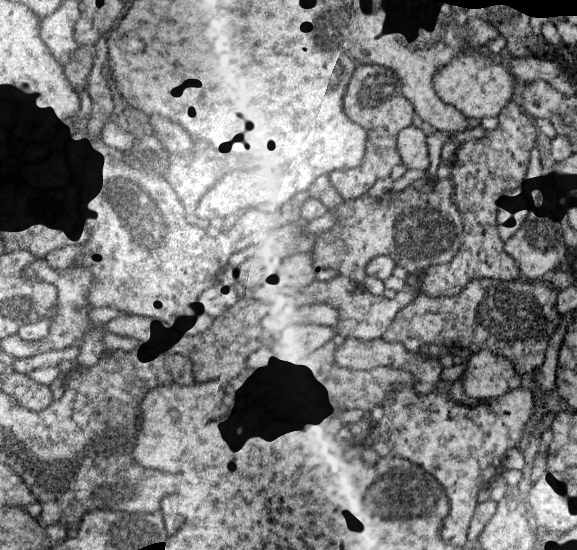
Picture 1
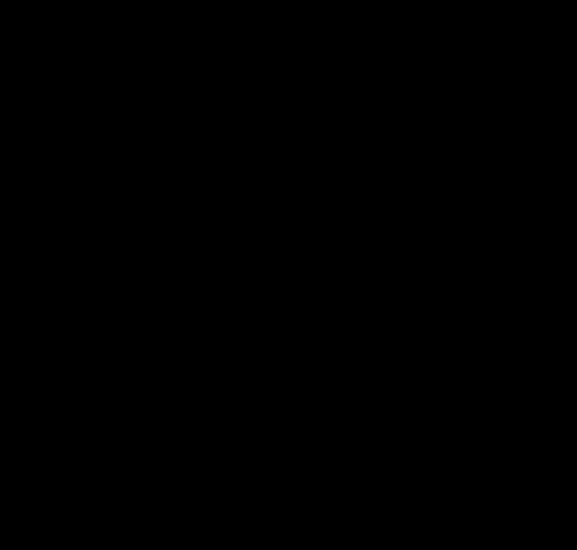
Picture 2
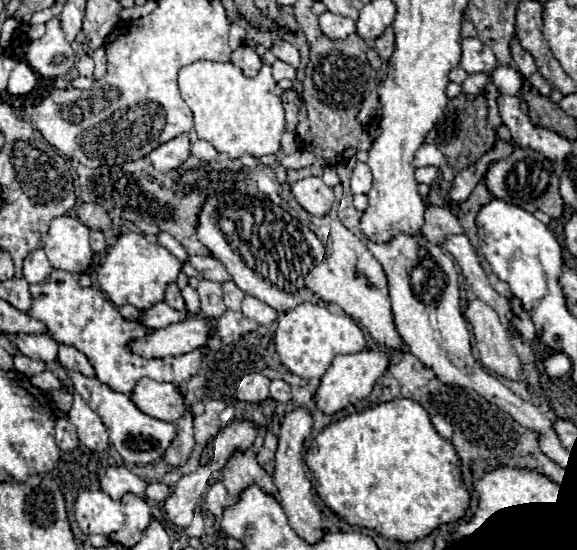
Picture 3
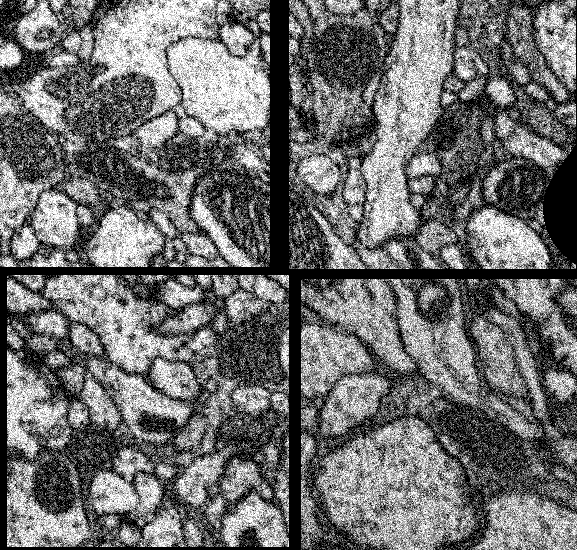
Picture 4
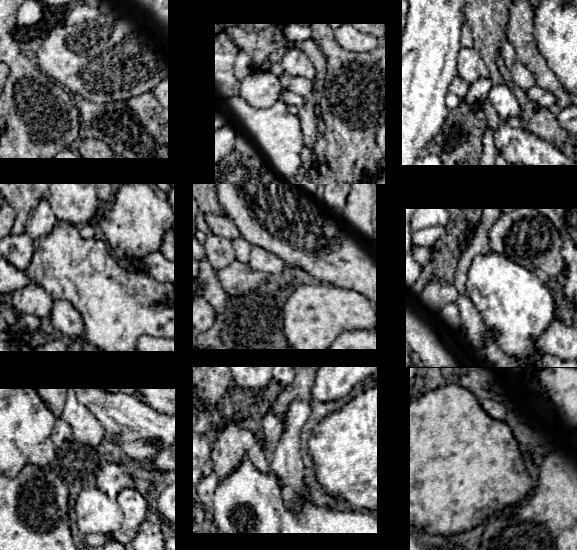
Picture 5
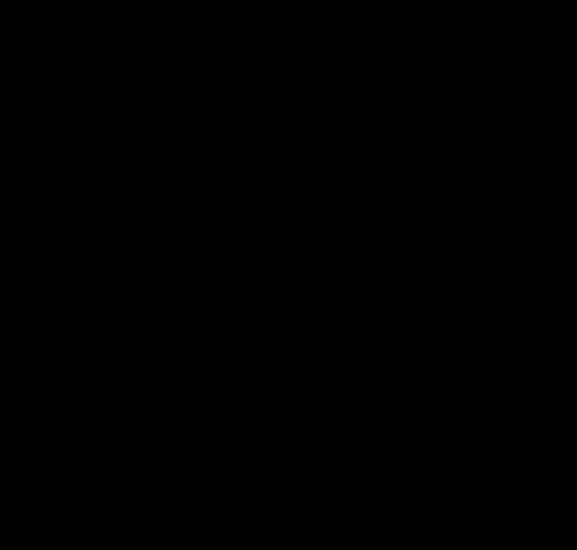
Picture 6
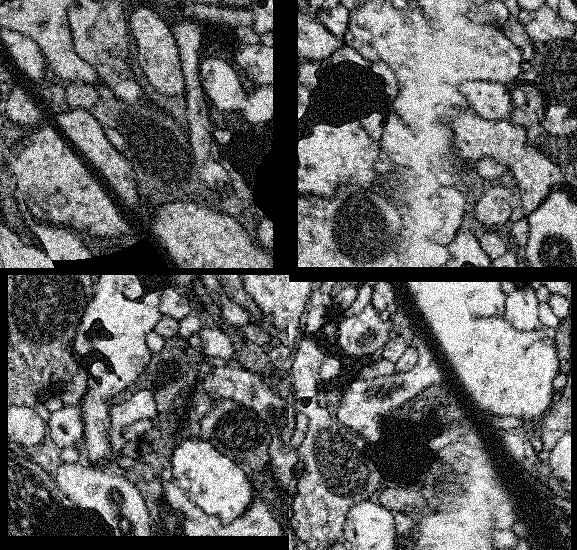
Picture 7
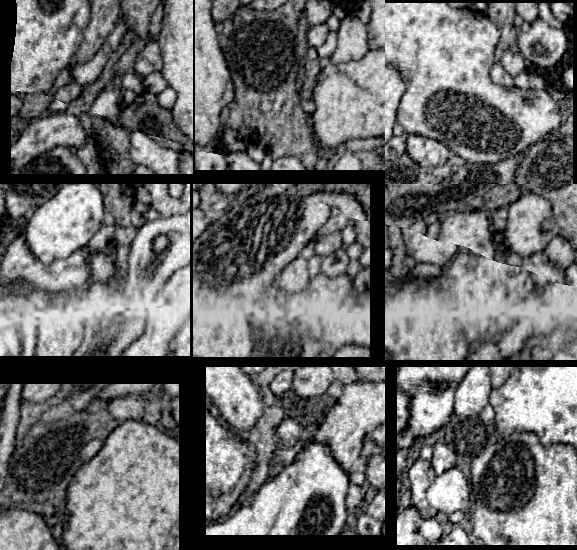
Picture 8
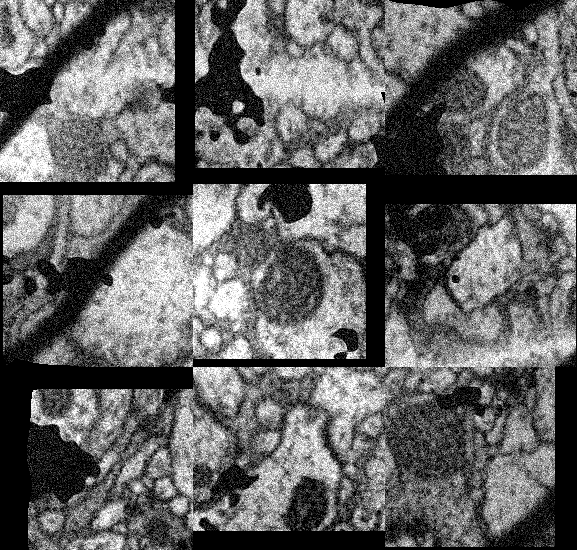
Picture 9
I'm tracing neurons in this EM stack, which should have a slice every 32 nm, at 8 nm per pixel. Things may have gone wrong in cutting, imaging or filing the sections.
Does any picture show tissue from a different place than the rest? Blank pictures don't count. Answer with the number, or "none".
1

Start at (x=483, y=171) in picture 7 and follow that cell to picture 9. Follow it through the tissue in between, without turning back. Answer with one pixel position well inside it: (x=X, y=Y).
(x=371, y=428)

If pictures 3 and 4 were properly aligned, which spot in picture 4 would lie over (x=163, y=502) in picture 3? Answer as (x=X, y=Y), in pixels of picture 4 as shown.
(x=175, y=482)

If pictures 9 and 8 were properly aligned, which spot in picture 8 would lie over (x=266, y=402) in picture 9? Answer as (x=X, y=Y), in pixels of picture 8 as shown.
(x=283, y=419)

